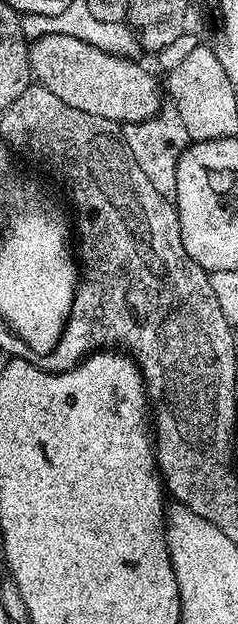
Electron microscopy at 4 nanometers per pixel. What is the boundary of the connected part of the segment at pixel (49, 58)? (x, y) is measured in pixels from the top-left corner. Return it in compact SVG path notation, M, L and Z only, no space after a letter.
M51 34L43 36L40 40L34 41L30 45L31 49L31 71L34 79L42 84L44 88L53 90L53 94L57 94L57 98L61 98L61 102L69 102L69 106L74 106L76 110L85 110L85 114L97 114L101 118L109 118L117 121L120 126L124 124L140 124L143 120L150 119L151 116L156 116L161 111L161 103L159 104L159 92L161 96L161 84L154 80L145 69L142 68L139 62L134 59L128 59L125 56L115 56L113 53L106 53L105 50L97 50L97 46L92 44L87 45L81 42L81 38L69 38L69 34Z

